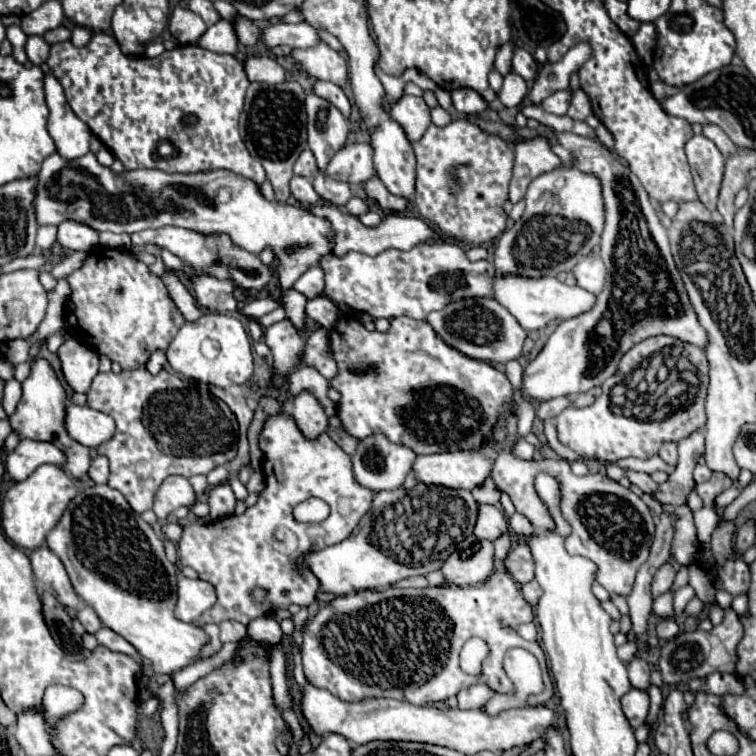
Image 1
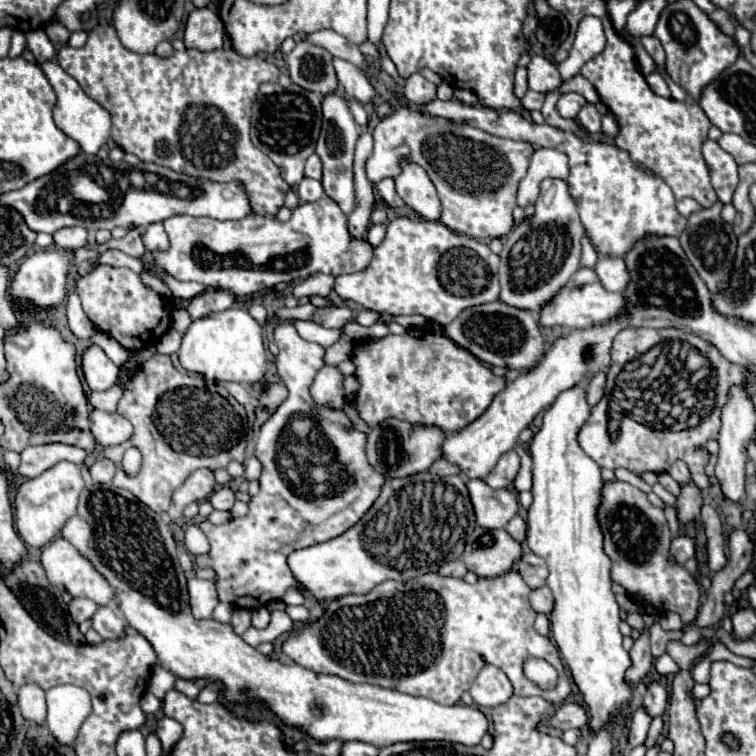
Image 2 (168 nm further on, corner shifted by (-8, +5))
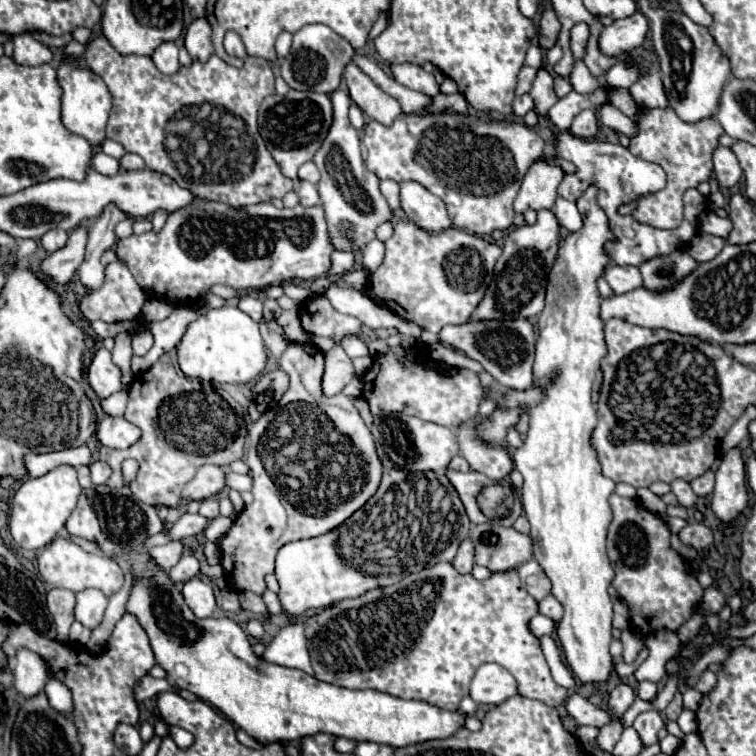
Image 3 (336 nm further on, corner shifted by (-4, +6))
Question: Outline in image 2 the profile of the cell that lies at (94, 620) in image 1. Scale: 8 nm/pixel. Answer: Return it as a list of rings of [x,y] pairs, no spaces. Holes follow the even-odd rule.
[[[73,597],[69,601],[69,613],[71,613],[71,619],[79,625],[83,621],[87,621],[93,613],[95,613],[97,605],[91,601],[91,599],[83,599],[83,597]]]

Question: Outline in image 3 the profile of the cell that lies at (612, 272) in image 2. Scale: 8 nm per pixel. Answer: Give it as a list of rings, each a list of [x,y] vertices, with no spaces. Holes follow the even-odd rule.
[[[609,264],[603,272],[603,278],[609,282],[611,290],[615,294],[625,294],[629,290],[635,290],[641,286],[641,276],[639,276],[639,268],[637,266],[617,266],[617,264]]]

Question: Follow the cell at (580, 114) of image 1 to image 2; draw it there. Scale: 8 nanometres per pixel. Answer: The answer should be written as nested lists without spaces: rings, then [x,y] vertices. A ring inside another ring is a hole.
[[[587,103],[579,115],[577,115],[577,121],[579,125],[587,131],[587,133],[601,133],[601,115],[595,111],[595,107],[591,103]]]

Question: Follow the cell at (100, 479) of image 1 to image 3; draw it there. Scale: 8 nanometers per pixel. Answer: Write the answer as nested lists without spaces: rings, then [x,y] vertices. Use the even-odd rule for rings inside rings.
[[[93,462],[91,466],[91,480],[93,480],[93,484],[105,484],[107,482],[107,478],[111,476],[111,468],[109,468],[109,464],[107,462]]]

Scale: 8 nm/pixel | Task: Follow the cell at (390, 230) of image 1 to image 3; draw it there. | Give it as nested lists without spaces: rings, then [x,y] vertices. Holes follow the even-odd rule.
[[[199,198],[195,200],[195,204],[189,204],[179,212],[171,212],[159,234],[155,232],[139,234],[137,248],[141,258],[131,258],[131,236],[129,236],[117,242],[115,252],[121,260],[127,262],[127,268],[141,284],[141,288],[145,288],[147,292],[161,294],[159,298],[167,298],[173,302],[197,300],[213,284],[231,286],[237,292],[241,292],[241,290],[263,290],[265,286],[283,284],[293,278],[315,280],[321,274],[325,276],[329,272],[331,254],[335,250],[327,232],[323,206],[311,206],[311,208],[295,206],[279,210],[271,202],[267,202],[247,208],[231,208],[227,204],[199,200]]]

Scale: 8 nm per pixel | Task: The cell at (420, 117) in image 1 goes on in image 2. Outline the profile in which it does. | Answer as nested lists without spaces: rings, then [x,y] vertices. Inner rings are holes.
[[[415,73],[415,75],[407,77],[405,87],[403,87],[403,95],[405,95],[415,107],[419,107],[419,105],[435,99],[435,93],[437,93],[437,85],[431,83],[431,81],[427,81],[421,73]]]

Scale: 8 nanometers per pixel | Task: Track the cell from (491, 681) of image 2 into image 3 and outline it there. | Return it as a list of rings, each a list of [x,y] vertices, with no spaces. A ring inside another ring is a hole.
[[[483,664],[471,680],[471,698],[477,704],[495,706],[517,694],[515,678],[499,664]]]

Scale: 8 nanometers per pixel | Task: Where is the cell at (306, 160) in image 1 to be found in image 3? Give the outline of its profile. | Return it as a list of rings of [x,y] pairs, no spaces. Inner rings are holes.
[[[305,162],[305,164],[299,168],[299,178],[317,184],[317,182],[319,182],[319,170],[317,170],[315,162]]]

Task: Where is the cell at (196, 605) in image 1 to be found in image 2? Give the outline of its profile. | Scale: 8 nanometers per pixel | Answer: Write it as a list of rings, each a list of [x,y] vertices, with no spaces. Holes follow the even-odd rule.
[[[191,577],[189,583],[189,605],[193,609],[193,615],[197,619],[207,619],[211,617],[215,605],[219,603],[217,599],[217,589],[211,581],[205,581],[205,579],[199,579],[199,577]]]

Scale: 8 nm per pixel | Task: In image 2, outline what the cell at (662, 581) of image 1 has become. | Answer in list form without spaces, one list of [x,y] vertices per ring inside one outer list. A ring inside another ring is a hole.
[[[681,535],[681,537],[675,537],[671,541],[671,557],[677,561],[677,563],[685,563],[689,557],[693,557],[697,553],[697,541],[693,537],[687,537],[687,535]]]

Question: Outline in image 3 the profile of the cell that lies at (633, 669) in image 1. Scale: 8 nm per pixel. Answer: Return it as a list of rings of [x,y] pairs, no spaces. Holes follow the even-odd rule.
[[[643,712],[637,716],[637,720],[633,722],[633,728],[639,732],[641,740],[645,746],[657,742],[657,732],[665,726],[665,720],[661,714],[657,712]]]

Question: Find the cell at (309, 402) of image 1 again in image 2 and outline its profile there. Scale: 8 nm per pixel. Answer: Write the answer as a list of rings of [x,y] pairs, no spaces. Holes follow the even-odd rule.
[[[325,365],[313,381],[311,397],[319,405],[341,409],[345,403],[343,373],[339,373],[339,369],[335,369],[335,365]]]

